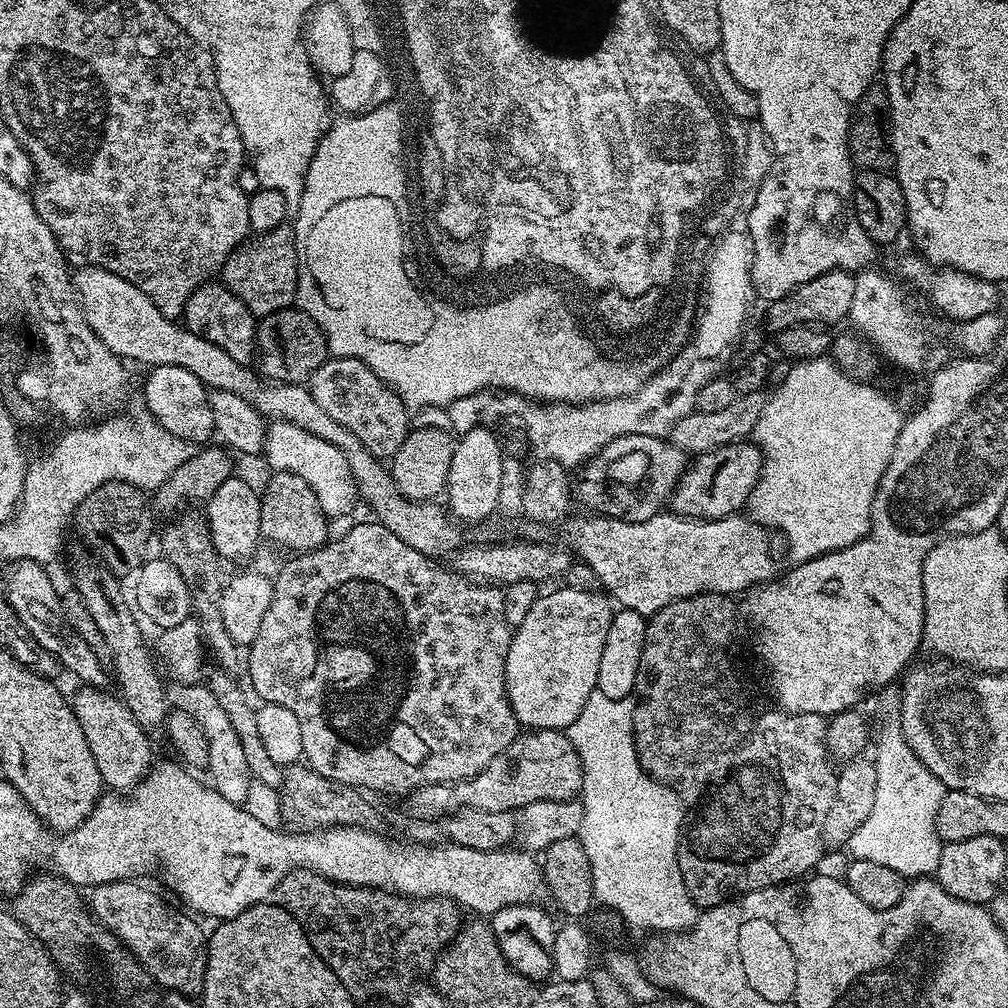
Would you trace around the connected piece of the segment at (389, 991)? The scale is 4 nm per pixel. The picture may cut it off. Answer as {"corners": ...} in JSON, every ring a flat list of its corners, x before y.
{"corners":[[294,868,288,872,276,887,274,902,306,934,310,946,334,970,338,982,346,986,353,994,365,992,368,996,400,996,413,987,412,979,419,972,433,971,434,965,442,953,457,939,458,905,447,898,429,898,417,900,407,896,398,896,382,888,358,888,355,884,335,884,318,872,305,868]]}

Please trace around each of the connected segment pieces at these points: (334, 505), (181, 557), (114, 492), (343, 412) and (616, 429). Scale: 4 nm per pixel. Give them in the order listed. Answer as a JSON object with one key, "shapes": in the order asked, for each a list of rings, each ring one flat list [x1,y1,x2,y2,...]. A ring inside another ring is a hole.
{"shapes":[[[288,420,269,423,264,438,263,455,268,456,269,469,298,474,298,478,302,478,310,486,310,490,314,490,318,506,322,506,325,516,344,516,358,504,354,474,350,470,350,462,346,462,346,454,342,454,338,446,302,430,302,426,294,426]],[[203,515,184,516,173,524,164,528,160,536,160,548,163,559,168,560,182,574,182,582,186,582,186,590,190,594,192,612,198,617,203,639,207,647,212,647,216,660,221,669,229,674,240,674,246,668,246,652,241,645,232,641,230,634,226,634,226,626,222,622,220,613,220,599,224,593,226,576,220,573,222,558,214,550,212,535,208,529,208,521],[240,672,240,673,236,673]],[[115,480,98,486,98,490,91,492,80,503,74,513,74,524,76,520,81,534,92,543,99,561,113,575,123,576,122,574,130,571,137,571,149,555,148,539,152,536,151,511,153,509,150,507,149,497,141,489]],[[354,357,329,358,324,364,318,366,313,376,316,377,316,396,314,402,320,400,318,406,334,418,362,446,370,455,376,452,389,452,393,457,402,446,410,431,408,424,409,409,405,408,399,392,393,385,385,382,381,376,374,374,370,366,366,366,362,360]],[[489,390,487,392,475,392,466,398,458,398,458,408,474,408,474,422,478,422,478,428,495,425,495,420,500,420,509,412,517,416,524,423,524,432,532,443,533,453,537,457,542,454,578,454,589,452,591,456,597,456,606,446,604,434,630,434,630,406,636,406,632,396,616,397,613,400,593,401,590,404,558,404,555,402,537,402,531,398,523,400,519,391,505,392,503,390]]]}

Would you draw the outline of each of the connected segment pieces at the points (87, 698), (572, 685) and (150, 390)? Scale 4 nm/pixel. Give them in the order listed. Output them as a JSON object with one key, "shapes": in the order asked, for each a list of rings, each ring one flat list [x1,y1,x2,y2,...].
{"shapes":[[[82,686,70,698,72,713,78,718,78,726,82,726,82,734,86,734,94,762,98,762,101,781,112,790,131,790,153,767,152,744,148,741,149,733,136,721,119,695,110,693,102,688]],[[561,586,557,592,537,595,530,614,526,614,521,624,515,625,510,650,506,654,504,681,517,725,528,730,566,730,572,725,574,718,582,714,582,706,586,706,590,694,596,691,598,666,602,663,602,646,606,646,606,630,610,630,613,611,613,601,596,590,587,592]],[[158,364,144,380,144,405,153,418,170,434,182,438,189,444,197,446,211,441,214,436,214,414,208,401,209,389,195,376,182,366]]]}

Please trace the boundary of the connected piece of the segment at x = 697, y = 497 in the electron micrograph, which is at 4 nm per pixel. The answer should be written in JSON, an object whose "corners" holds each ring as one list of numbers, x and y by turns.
{"corners":[[752,442,727,444,718,450,699,453,676,483,670,501,671,511,692,520,717,520,739,513,747,505,762,474,763,462,763,454]]}

